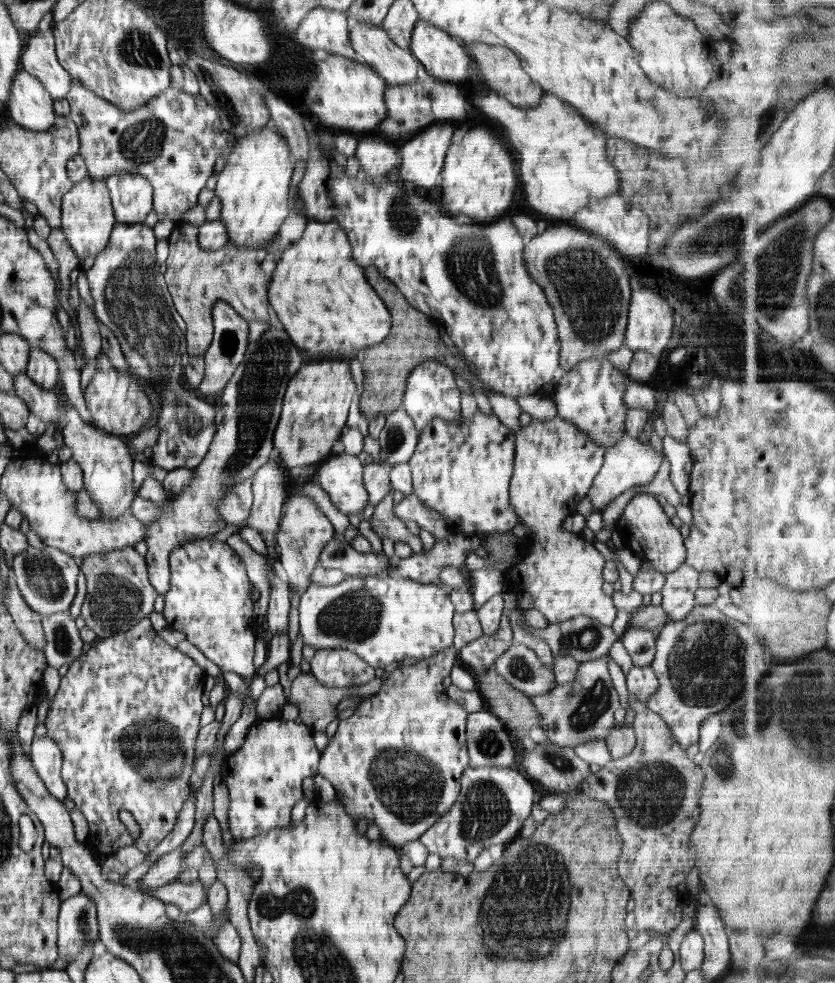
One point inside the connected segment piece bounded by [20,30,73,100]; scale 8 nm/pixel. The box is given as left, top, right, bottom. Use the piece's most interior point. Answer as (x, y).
(39, 58)

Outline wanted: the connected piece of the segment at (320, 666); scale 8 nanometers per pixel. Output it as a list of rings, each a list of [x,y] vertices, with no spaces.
[[[349,648],[318,649],[309,663],[313,675],[328,688],[349,689],[376,678],[376,669]]]

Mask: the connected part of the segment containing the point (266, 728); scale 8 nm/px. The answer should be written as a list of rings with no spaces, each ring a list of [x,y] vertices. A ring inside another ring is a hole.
[[[279,714],[268,719],[258,717],[250,725],[242,746],[224,759],[220,772],[230,796],[228,828],[235,840],[250,840],[274,828],[289,826],[290,812],[294,804],[303,798],[302,780],[317,774],[321,752],[314,745],[313,733],[304,723],[294,723],[292,719],[283,719]]]

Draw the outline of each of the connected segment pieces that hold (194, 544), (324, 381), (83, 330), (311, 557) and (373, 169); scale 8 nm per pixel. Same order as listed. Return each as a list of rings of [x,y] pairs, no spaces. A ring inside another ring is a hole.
[[[208,538],[195,539],[174,549],[169,563],[171,579],[163,609],[167,627],[184,632],[223,672],[236,672],[249,683],[257,671],[252,663],[257,624],[243,561],[226,542]]]
[[[322,358],[316,364],[304,364],[298,370],[288,382],[281,416],[273,436],[273,446],[279,450],[281,462],[289,471],[310,468],[333,455],[332,446],[346,429],[346,419],[357,390],[350,372],[349,359]]]
[[[80,298],[77,322],[81,334],[81,346],[83,348],[86,364],[96,359],[102,350],[102,337],[97,320],[91,308]]]
[[[306,493],[289,496],[284,506],[282,518],[276,531],[276,544],[279,550],[277,566],[284,579],[301,594],[312,585],[312,571],[319,564],[320,553],[333,539],[335,534],[332,523]]]
[[[382,136],[359,138],[354,156],[360,163],[360,174],[367,178],[386,174],[400,162],[399,151]]]

